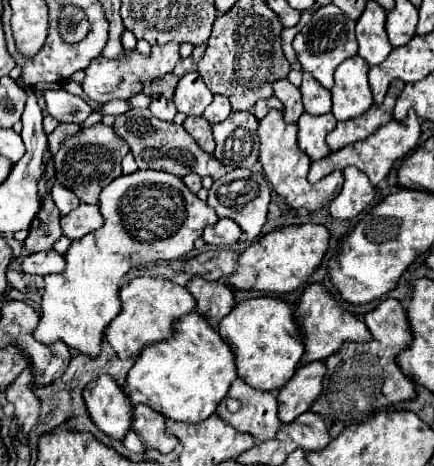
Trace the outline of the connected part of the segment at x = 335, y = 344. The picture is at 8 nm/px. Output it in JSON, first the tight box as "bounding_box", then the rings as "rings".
{"bounding_box":[295,283,371,365],"rings":[[[317,283],[307,285],[299,305],[295,307],[295,321],[303,333],[303,345],[305,345],[305,353],[299,361],[299,365],[311,363],[311,361],[323,361],[327,359],[331,353],[335,353],[345,341],[369,341],[371,333],[367,329],[367,325],[363,321],[359,321],[357,317],[349,315],[345,309],[341,309],[333,297]]]}

